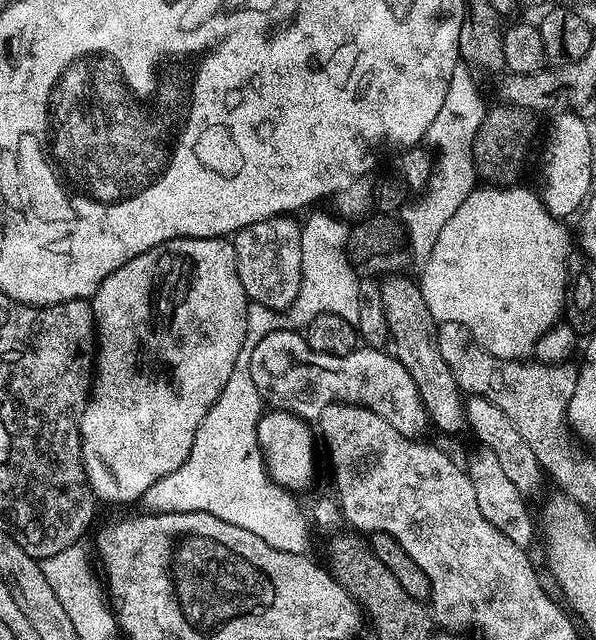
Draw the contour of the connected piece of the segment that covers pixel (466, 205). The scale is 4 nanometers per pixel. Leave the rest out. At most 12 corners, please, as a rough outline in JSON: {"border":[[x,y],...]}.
{"border":[[481,184],[419,285],[438,324],[525,360],[565,309],[566,223]]}

